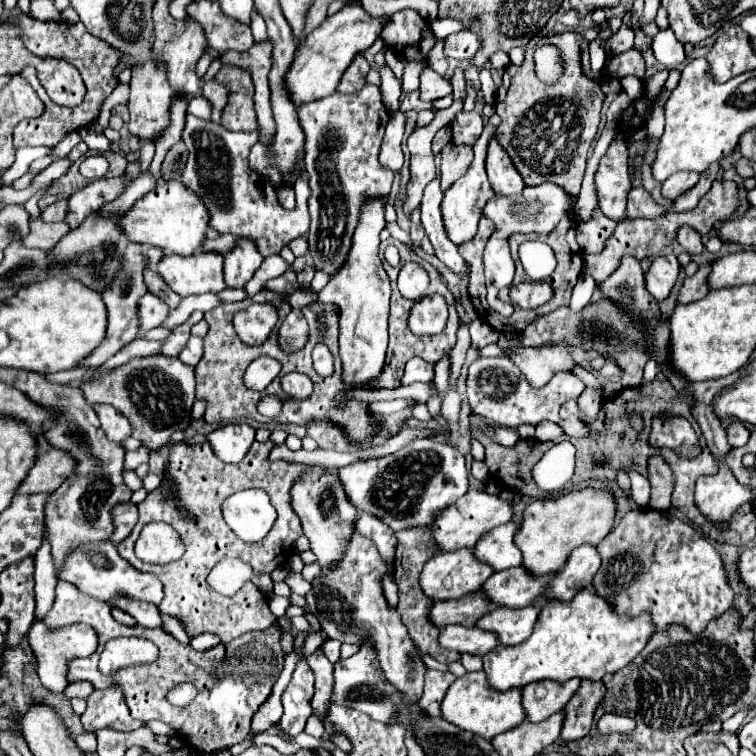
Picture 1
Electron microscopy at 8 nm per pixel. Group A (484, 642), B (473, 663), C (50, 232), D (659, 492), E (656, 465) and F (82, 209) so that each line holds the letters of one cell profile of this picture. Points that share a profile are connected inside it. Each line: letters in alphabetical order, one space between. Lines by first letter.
A
B
C
D E
F

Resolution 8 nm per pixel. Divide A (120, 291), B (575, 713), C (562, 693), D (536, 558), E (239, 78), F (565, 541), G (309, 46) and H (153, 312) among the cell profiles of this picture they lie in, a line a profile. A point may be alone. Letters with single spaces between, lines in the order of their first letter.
A
B
C
D F
E
G
H

